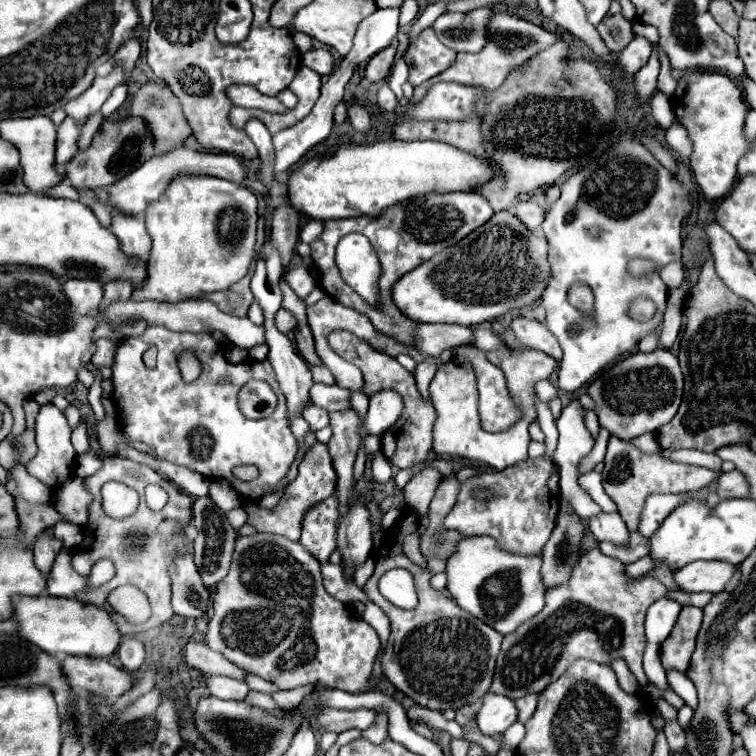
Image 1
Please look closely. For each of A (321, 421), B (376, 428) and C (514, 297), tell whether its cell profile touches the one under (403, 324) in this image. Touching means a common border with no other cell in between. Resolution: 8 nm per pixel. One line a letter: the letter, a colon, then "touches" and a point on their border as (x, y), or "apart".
A: apart
B: apart
C: touches (420, 264)

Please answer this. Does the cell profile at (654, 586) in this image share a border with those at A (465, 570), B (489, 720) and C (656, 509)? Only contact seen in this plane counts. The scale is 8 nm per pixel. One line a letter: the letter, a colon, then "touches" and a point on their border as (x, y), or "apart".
A: touches (531, 617)
B: touches (501, 694)
C: apart

